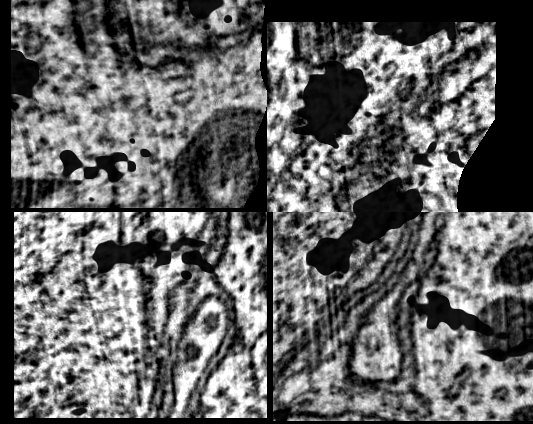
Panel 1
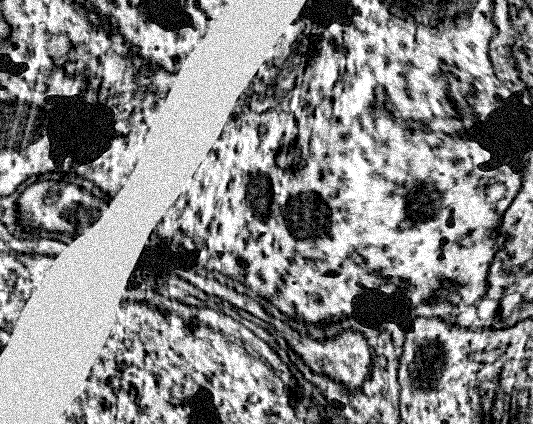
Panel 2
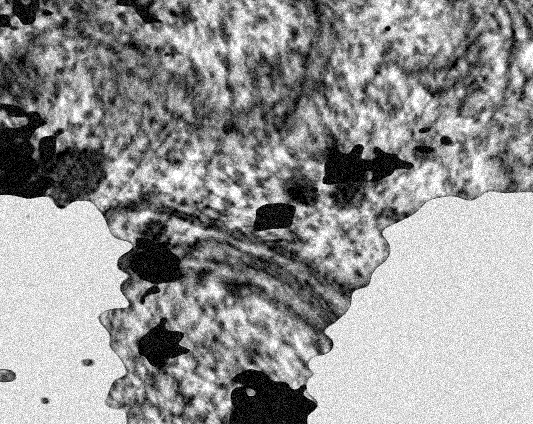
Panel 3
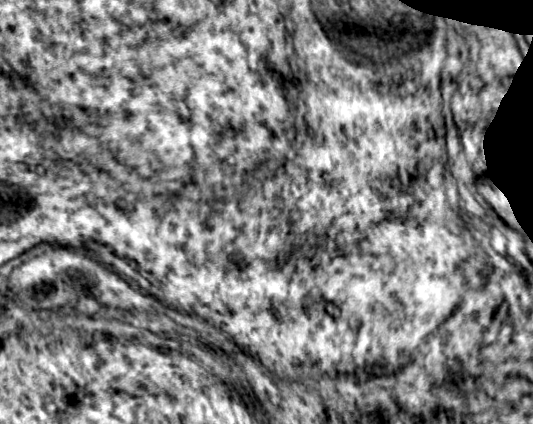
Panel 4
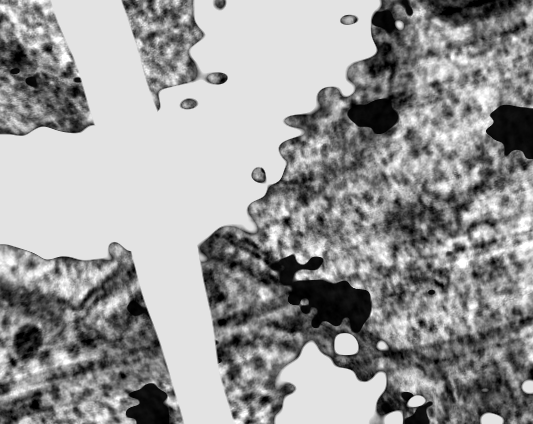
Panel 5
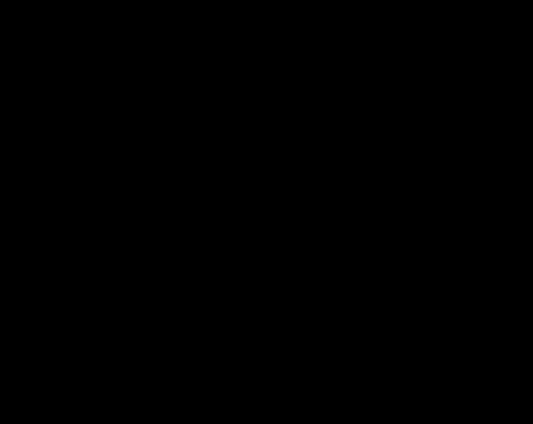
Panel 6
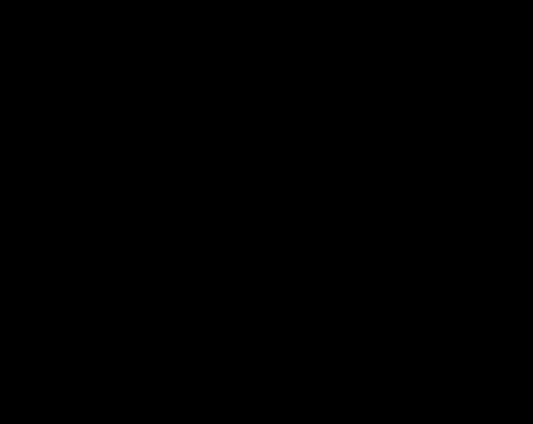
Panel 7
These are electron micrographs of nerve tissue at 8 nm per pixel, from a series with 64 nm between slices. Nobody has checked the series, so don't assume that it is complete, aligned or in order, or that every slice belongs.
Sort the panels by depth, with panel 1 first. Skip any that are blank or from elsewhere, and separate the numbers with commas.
1, 2, 3, 4, 5

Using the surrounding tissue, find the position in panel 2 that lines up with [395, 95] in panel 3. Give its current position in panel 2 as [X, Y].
[386, 147]

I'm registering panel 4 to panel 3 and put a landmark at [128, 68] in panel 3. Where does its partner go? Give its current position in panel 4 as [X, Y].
[74, 126]

